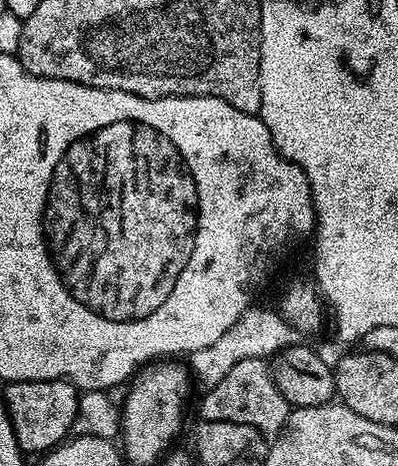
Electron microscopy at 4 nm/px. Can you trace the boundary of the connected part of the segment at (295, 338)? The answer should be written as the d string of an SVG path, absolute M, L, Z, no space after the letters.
M254 305L246 310L238 323L223 334L217 342L203 348L202 351L192 353L189 366L195 378L197 375L204 387L211 387L220 383L223 376L243 359L273 356L281 349L288 349L292 345L299 344L301 339L302 335L277 310Z

